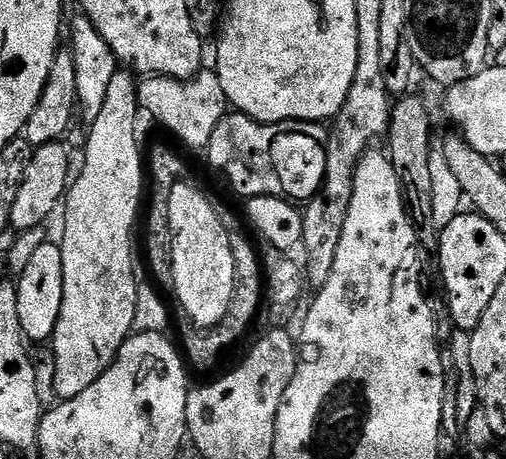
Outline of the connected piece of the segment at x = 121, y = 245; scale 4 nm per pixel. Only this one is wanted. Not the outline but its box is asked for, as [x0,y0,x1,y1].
[49,72,145,400]

